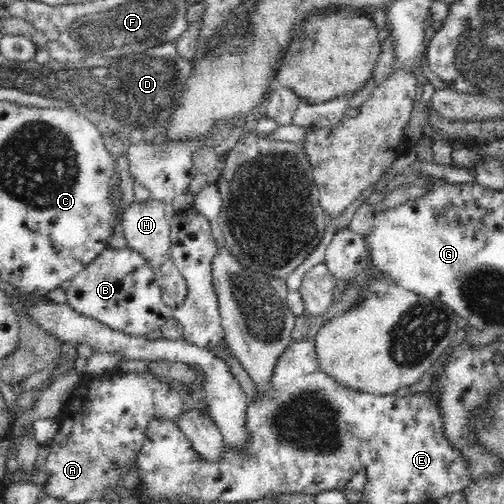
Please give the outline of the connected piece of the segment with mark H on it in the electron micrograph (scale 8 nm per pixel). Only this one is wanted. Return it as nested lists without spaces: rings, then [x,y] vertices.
[[[151,197],[147,201],[135,200],[121,218],[126,248],[138,252],[150,264],[154,278],[161,287],[162,299],[170,307],[180,307],[187,296],[187,282],[174,265],[171,254],[171,223],[175,214],[172,203],[158,202]]]

